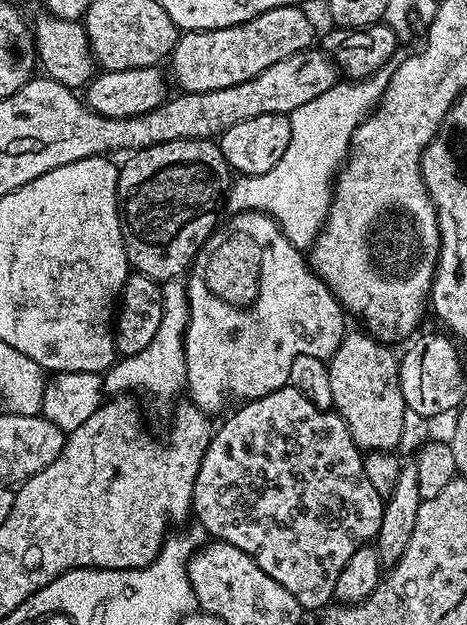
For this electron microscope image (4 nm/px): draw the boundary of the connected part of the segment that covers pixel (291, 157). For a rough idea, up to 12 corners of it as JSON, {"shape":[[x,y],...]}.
{"shape":[[393,72],[340,81],[289,116],[268,173],[235,178],[234,213],[263,211],[298,251],[330,214],[352,133]]}

